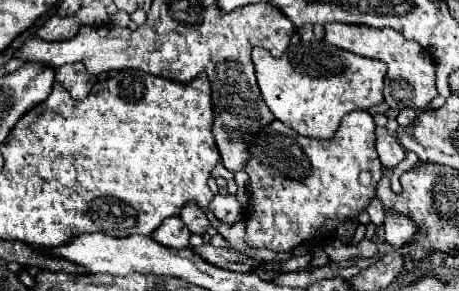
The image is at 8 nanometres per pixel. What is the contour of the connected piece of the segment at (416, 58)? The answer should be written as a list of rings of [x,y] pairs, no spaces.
[[[328,23],[324,29],[324,41],[328,45],[340,47],[344,51],[380,59],[388,65],[388,77],[384,83],[384,101],[388,107],[404,109],[404,107],[416,107],[426,109],[426,105],[438,95],[436,93],[436,71],[432,67],[432,59],[416,41],[406,41],[404,35],[398,31],[392,31],[390,27],[368,27],[368,25],[354,25],[354,23]]]

